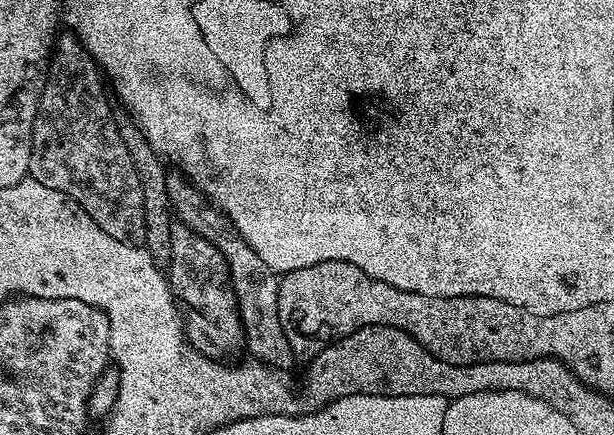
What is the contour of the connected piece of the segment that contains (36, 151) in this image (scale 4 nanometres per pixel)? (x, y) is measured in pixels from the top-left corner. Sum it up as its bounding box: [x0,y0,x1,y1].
[29,33,147,243]

